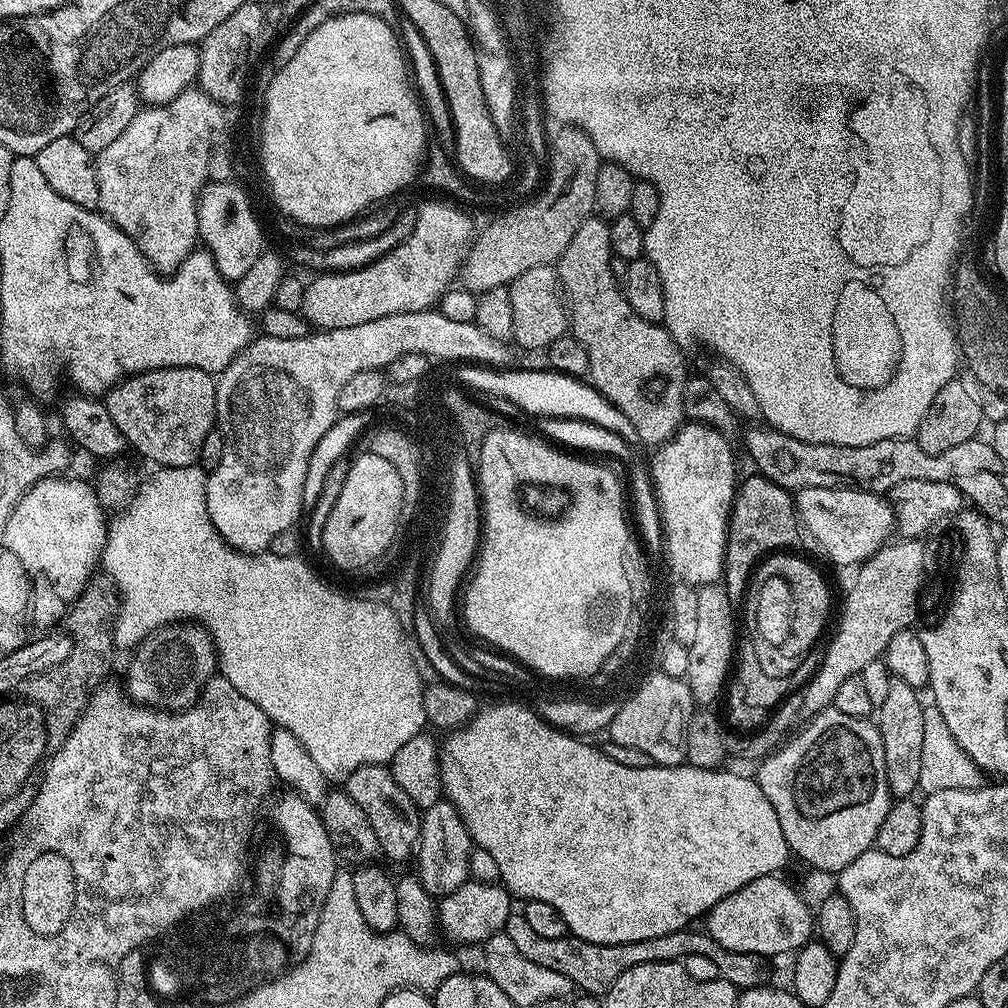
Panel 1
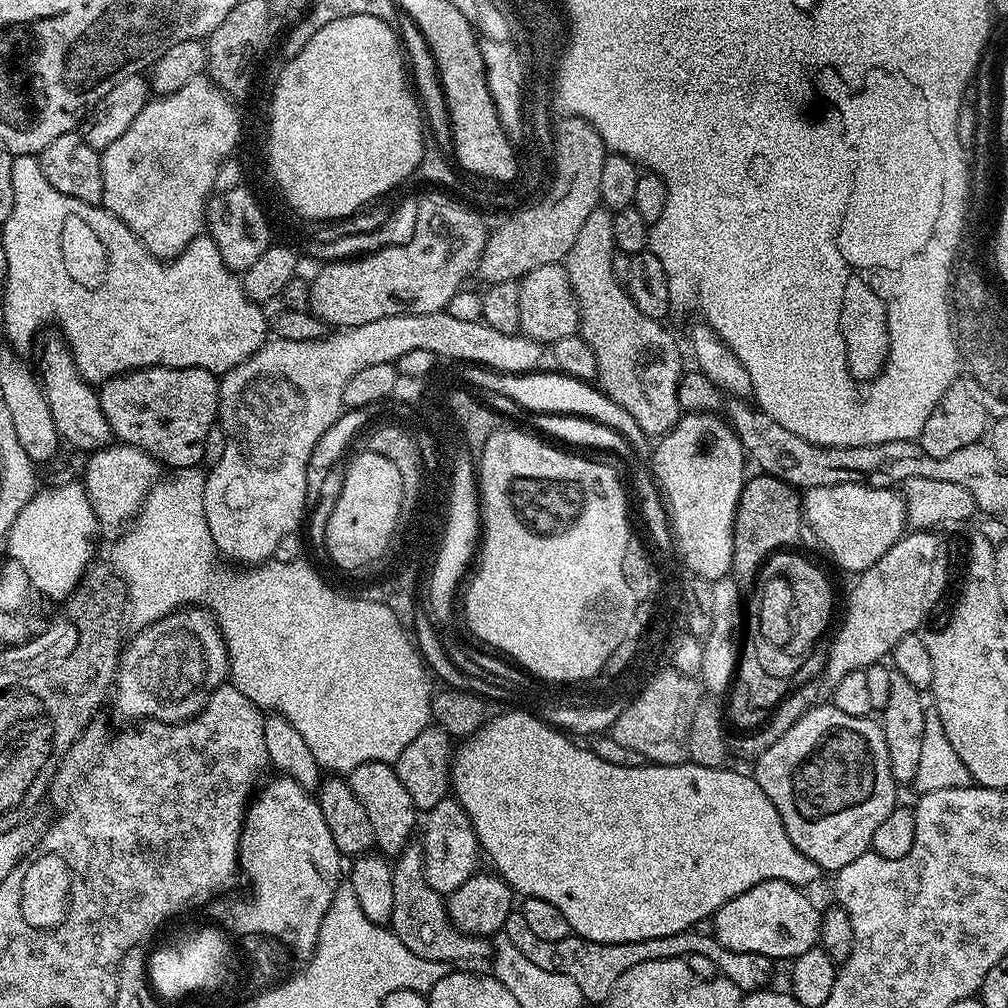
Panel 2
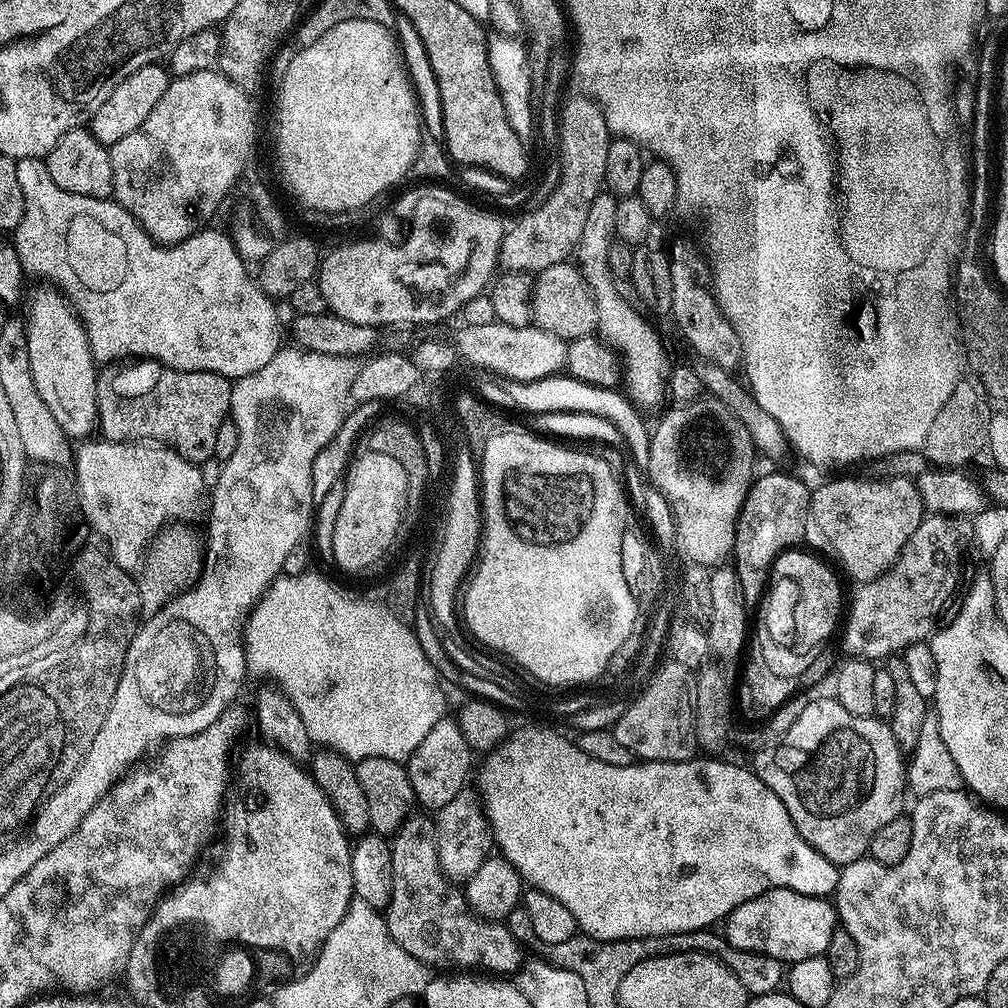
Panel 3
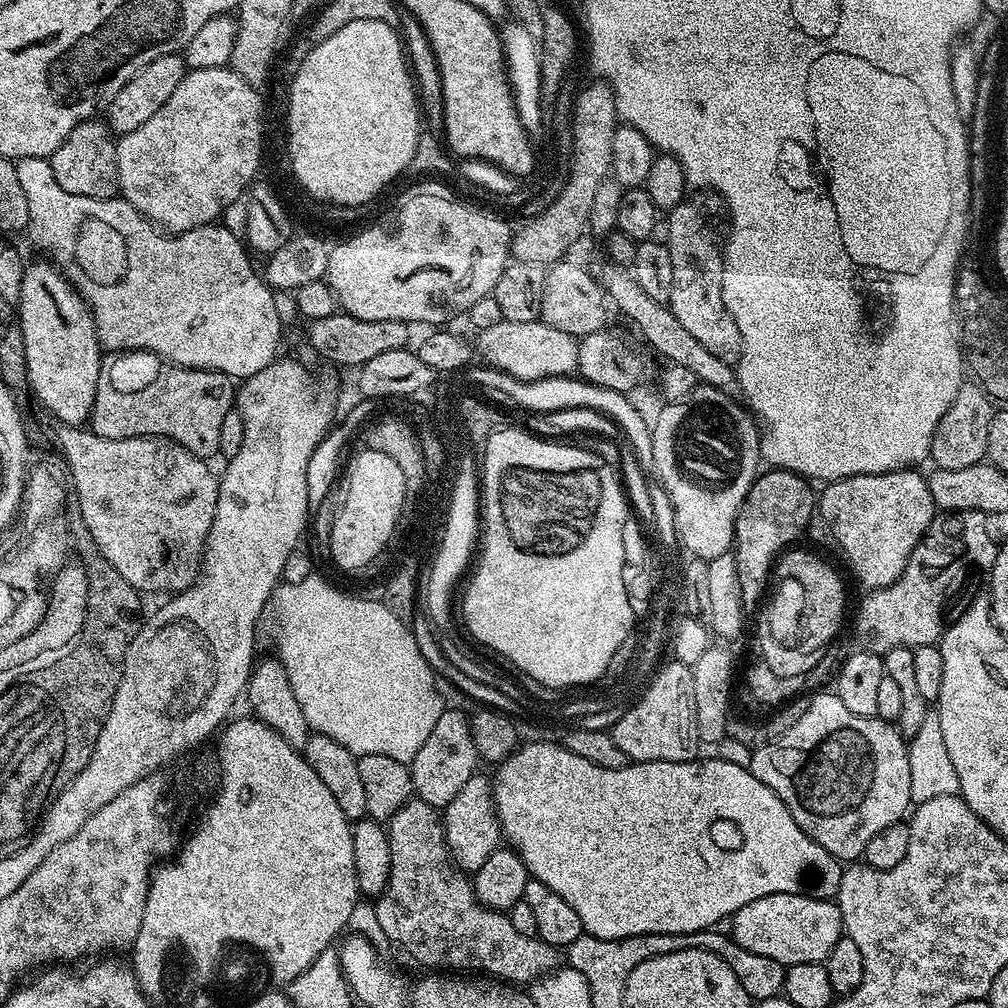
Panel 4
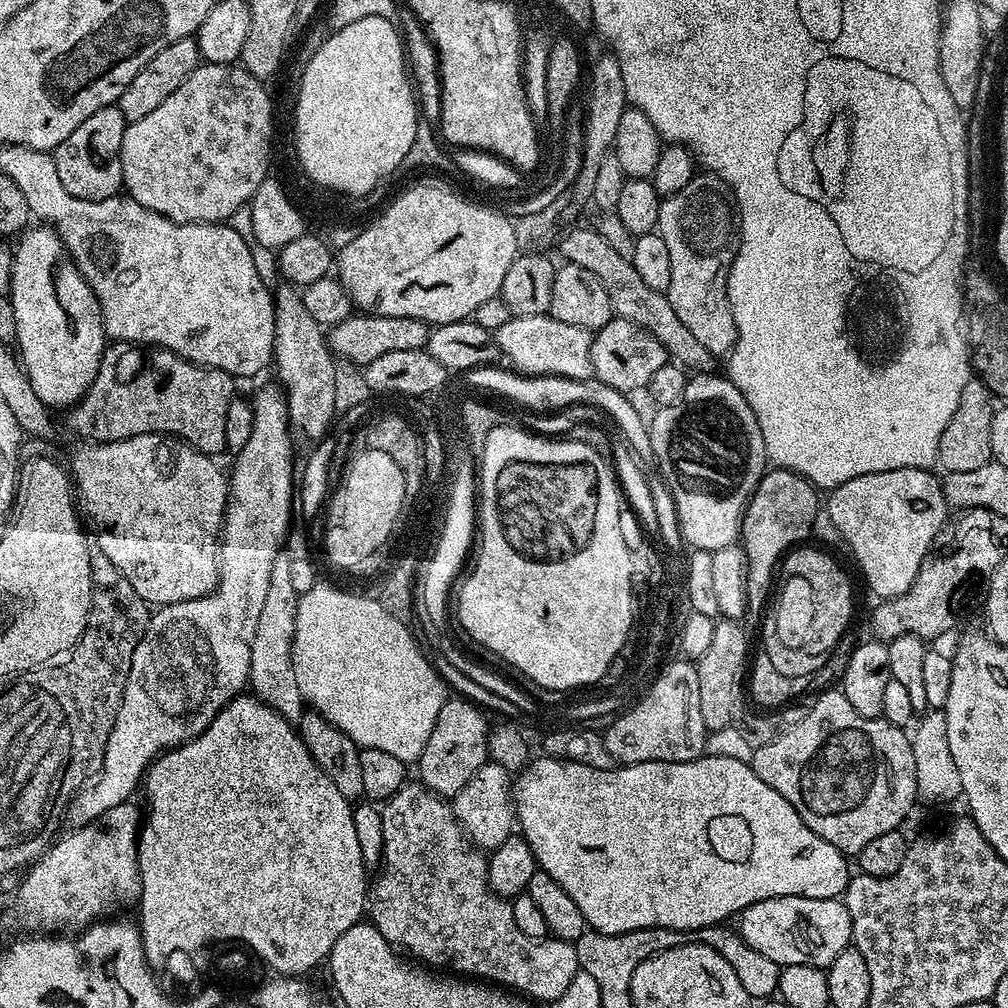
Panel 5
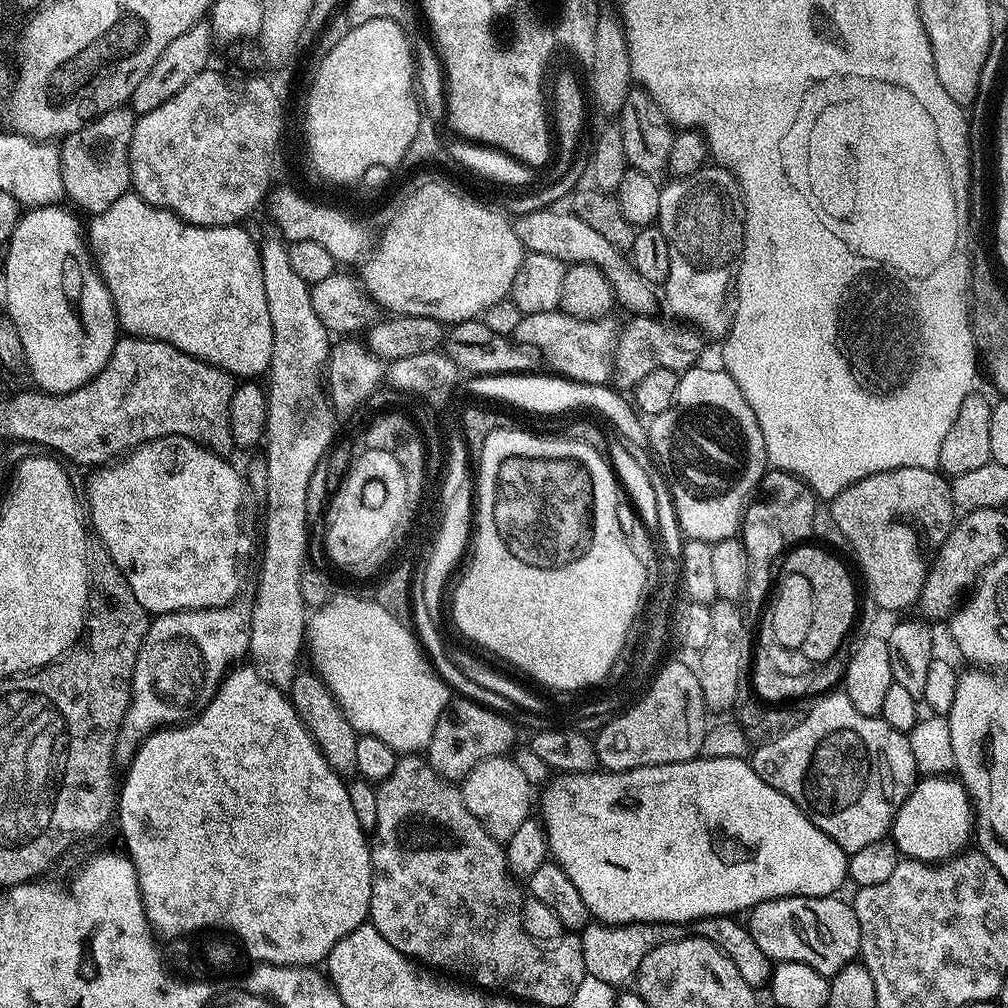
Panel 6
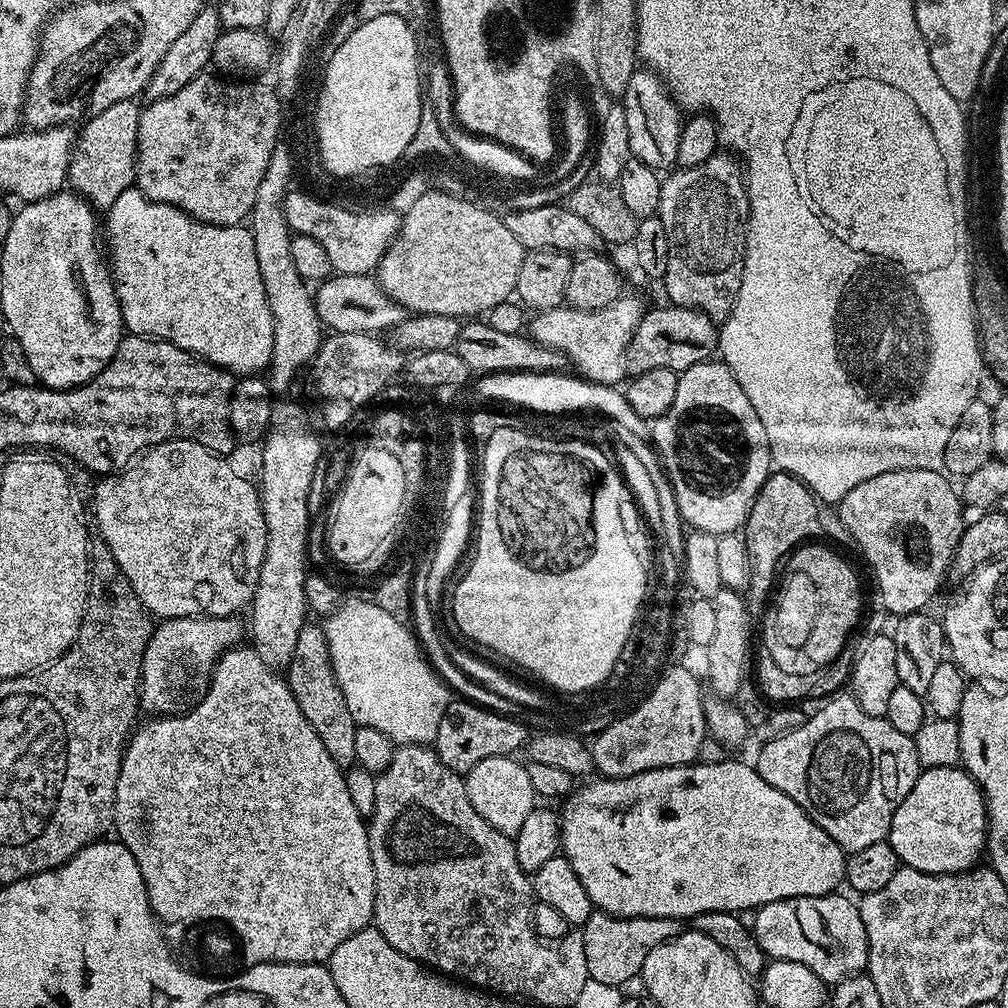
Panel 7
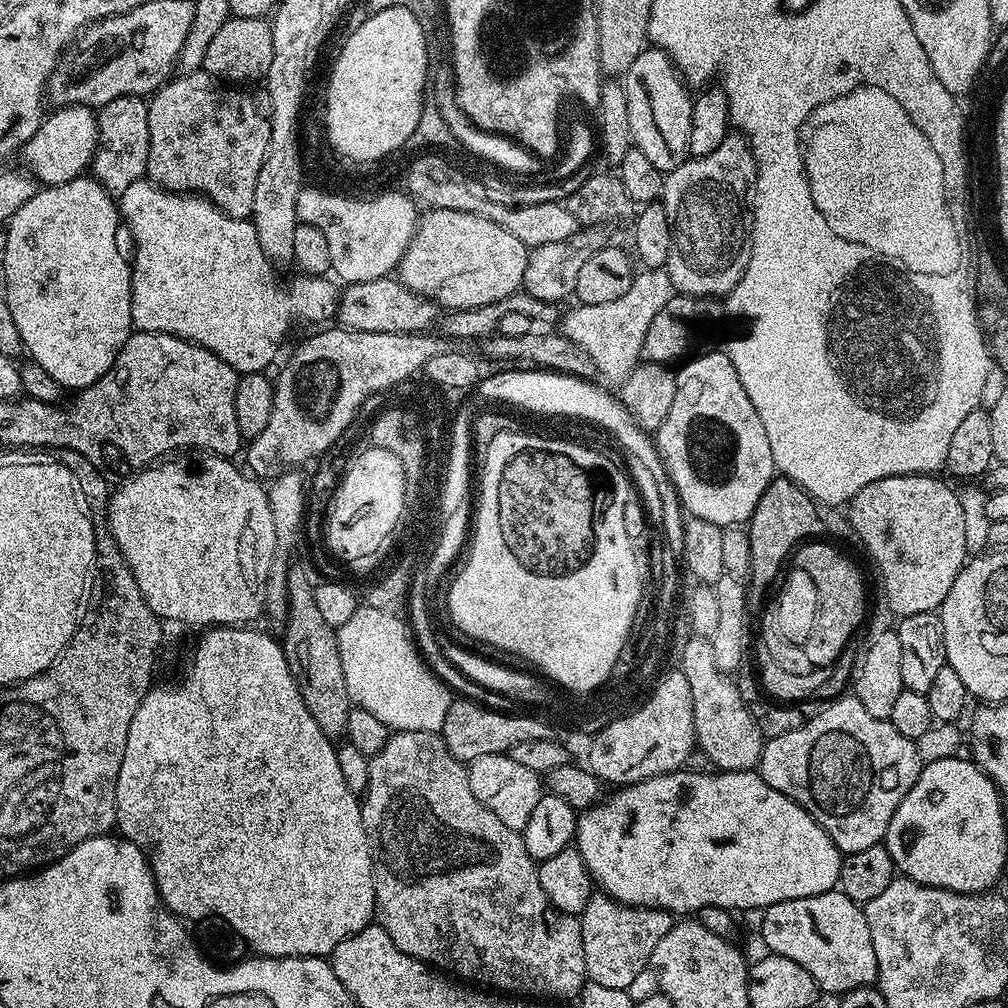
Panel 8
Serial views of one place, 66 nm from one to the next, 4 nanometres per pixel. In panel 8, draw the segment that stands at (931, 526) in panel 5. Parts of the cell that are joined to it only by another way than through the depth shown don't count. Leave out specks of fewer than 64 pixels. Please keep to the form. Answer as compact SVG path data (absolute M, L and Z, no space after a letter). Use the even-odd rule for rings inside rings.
M932 474L881 478L878 482L870 482L870 486L862 486L862 490L858 490L846 508L848 520L852 523L857 538L864 543L865 550L872 555L872 560L880 571L888 608L896 618L937 611L946 594L950 594L954 578L958 578L970 556L964 504L956 497L956 492L950 485L936 479L940 478Z

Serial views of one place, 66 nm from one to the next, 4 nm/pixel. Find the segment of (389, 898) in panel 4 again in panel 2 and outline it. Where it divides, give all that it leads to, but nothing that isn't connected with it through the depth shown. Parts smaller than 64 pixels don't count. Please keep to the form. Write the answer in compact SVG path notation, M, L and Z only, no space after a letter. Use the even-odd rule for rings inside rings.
M409 843L408 847L395 857L392 877L394 878L394 910L390 927L408 950L414 950L414 954L422 958L445 962L476 960L479 956L489 955L489 941L479 936L468 936L460 931L448 916L445 897L433 890L430 882L426 882L424 854L419 843Z

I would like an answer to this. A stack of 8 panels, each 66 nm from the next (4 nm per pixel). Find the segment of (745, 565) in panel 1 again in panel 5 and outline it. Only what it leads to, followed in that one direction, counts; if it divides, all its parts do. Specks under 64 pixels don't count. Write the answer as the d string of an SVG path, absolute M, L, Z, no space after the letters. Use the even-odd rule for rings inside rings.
M773 467L771 470L765 471L764 475L760 477L759 482L756 484L756 489L754 489L754 491L752 492L752 497L749 498L748 504L746 505L746 507L744 507L744 516L740 520L740 538L739 538L739 543L742 545L744 553L746 554L746 558L748 559L748 567L744 574L744 581L746 582L746 598L748 599L748 610L746 616L749 621L752 619L755 620L756 622L761 619L762 614L760 614L760 611L762 611L763 608L765 611L766 605L769 603L770 600L770 593L773 591L772 575L775 574L776 568L778 572L778 565L781 563L782 557L789 550L797 546L803 545L805 541L807 541L804 539L806 539L807 536L811 534L812 527L814 527L816 524L816 515L818 515L819 512L821 515L822 512L822 500L819 500L819 498L816 497L816 495L818 495L818 489L816 485L811 484L811 482L809 482L809 480L805 478L805 476L800 476L799 474L797 474L797 472L791 472L789 468Z

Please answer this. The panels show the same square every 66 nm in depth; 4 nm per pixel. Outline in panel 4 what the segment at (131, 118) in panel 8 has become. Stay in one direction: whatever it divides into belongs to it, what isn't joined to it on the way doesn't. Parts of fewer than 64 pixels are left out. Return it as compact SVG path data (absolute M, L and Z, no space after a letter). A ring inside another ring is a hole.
M103 119L83 120L54 150L50 157L54 178L66 194L78 194L82 198L111 200L120 187L118 166L116 165L116 140Z

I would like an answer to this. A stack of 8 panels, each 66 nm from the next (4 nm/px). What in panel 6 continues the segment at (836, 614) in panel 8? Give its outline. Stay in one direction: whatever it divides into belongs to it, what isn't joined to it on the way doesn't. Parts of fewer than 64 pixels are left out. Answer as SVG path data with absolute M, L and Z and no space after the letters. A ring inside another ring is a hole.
M805 542L789 551L783 557L782 566L784 572L802 574L806 582L810 582L810 590L814 590L814 622L810 622L810 631L806 633L806 642L802 651L806 658L812 660L813 665L822 664L830 654L834 654L845 643L848 631L852 628L852 623L856 620L856 584L852 581L852 576L848 573L848 568L832 552L827 552L824 548L819 548L813 542Z

